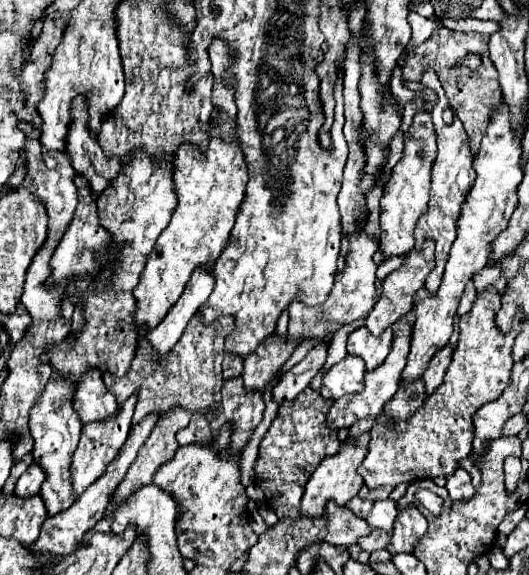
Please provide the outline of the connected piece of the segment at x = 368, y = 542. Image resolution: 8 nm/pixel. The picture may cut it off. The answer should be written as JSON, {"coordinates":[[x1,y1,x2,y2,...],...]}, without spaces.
{"coordinates":[[374,529,368,537,362,537,362,541,358,541,358,545,360,545,364,551,372,553,372,551,384,549,384,547,390,543,390,537,392,537,390,533,380,531,380,529]]}

